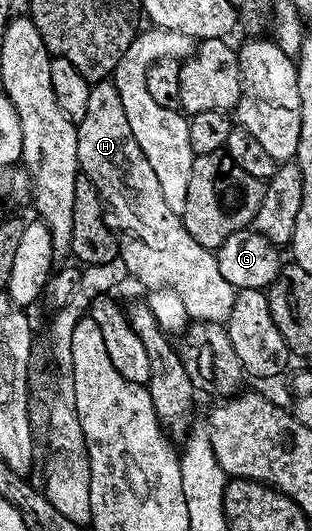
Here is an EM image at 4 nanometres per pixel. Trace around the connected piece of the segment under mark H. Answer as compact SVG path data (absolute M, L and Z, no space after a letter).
M103 81L91 86L88 97L88 109L84 113L82 122L77 124L78 129L78 166L81 174L96 185L102 195L102 202L108 208L109 218L119 232L127 231L135 235L148 250L139 257L138 263L142 268L138 275L150 283L163 283L171 287L178 294L182 307L194 321L204 323L225 324L232 313L236 289L224 281L220 273L217 254L211 248L201 247L194 238L184 229L181 218L164 201L164 193L160 193L160 181L156 181L156 173L152 173L152 165L148 165L148 157L136 145L136 137L132 137L132 125L128 125L128 117L124 113L124 105L120 101L120 90L113 82Z

